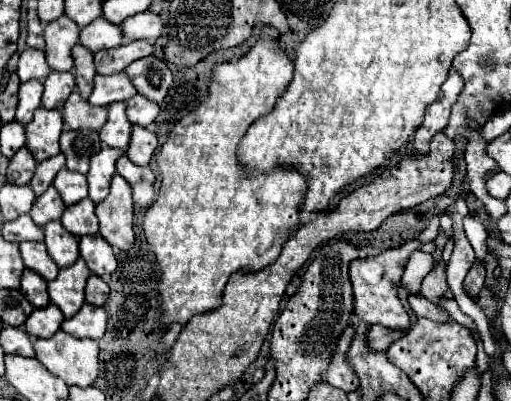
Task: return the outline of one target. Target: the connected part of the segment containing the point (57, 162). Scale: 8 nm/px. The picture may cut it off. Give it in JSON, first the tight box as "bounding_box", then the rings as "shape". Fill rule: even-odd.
{"bounding_box":[29,154,65,196],"shape":[[[57,154],[57,156],[53,156],[53,158],[47,158],[47,160],[39,162],[39,164],[37,164],[37,170],[35,170],[35,176],[33,176],[33,180],[29,182],[31,190],[33,190],[37,196],[41,196],[41,194],[49,188],[49,184],[53,182],[53,178],[57,176],[57,172],[59,172],[63,166],[65,166],[65,156],[63,156],[63,154]]]}

